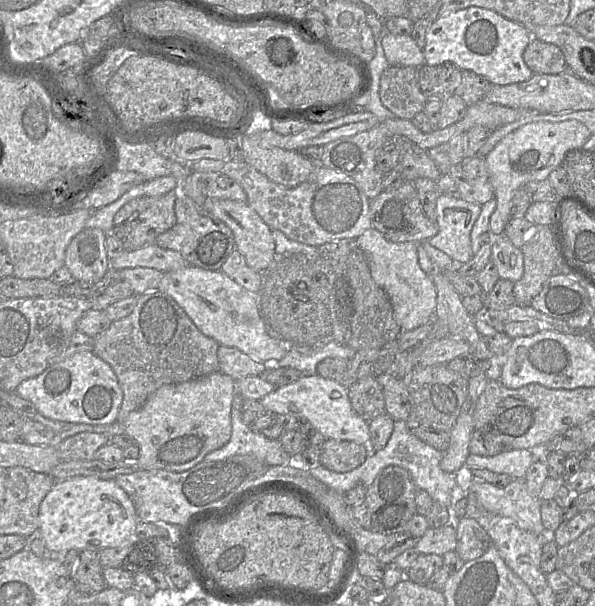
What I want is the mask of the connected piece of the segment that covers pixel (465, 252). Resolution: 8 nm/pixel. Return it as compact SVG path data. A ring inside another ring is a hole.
M440 194L436 203L438 232L428 243L456 263L467 263L473 256L470 233L480 212L479 204Z

